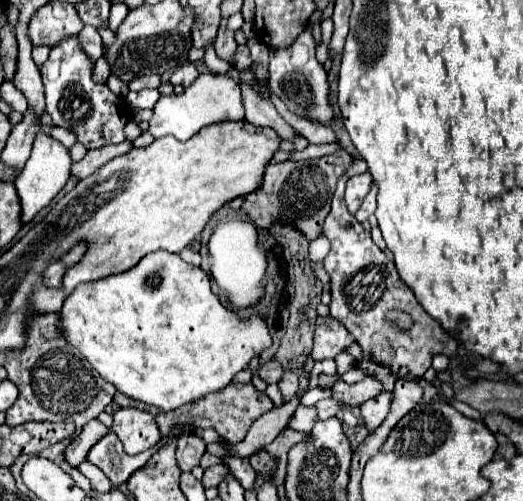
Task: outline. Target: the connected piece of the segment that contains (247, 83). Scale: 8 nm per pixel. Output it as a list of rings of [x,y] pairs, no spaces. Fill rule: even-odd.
[[[249,69],[239,71],[239,81],[241,81],[241,97],[243,97],[245,119],[249,123],[261,125],[261,127],[273,127],[279,133],[281,139],[293,141],[299,151],[303,147],[307,147],[307,139],[305,137],[295,137],[293,127],[289,127],[283,121],[283,117],[275,111],[275,105],[271,103],[271,99],[265,97],[263,93],[259,93],[259,89],[255,89],[255,85],[253,85],[255,77],[249,73]]]

